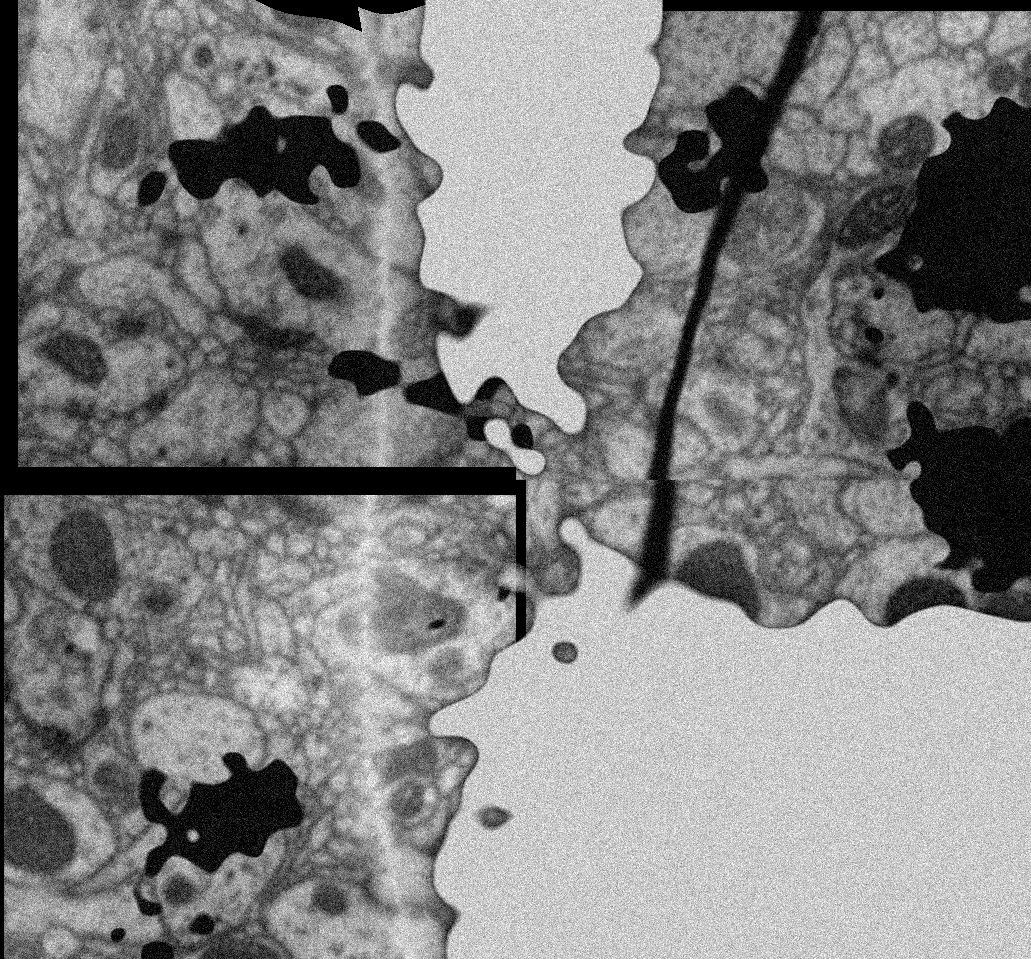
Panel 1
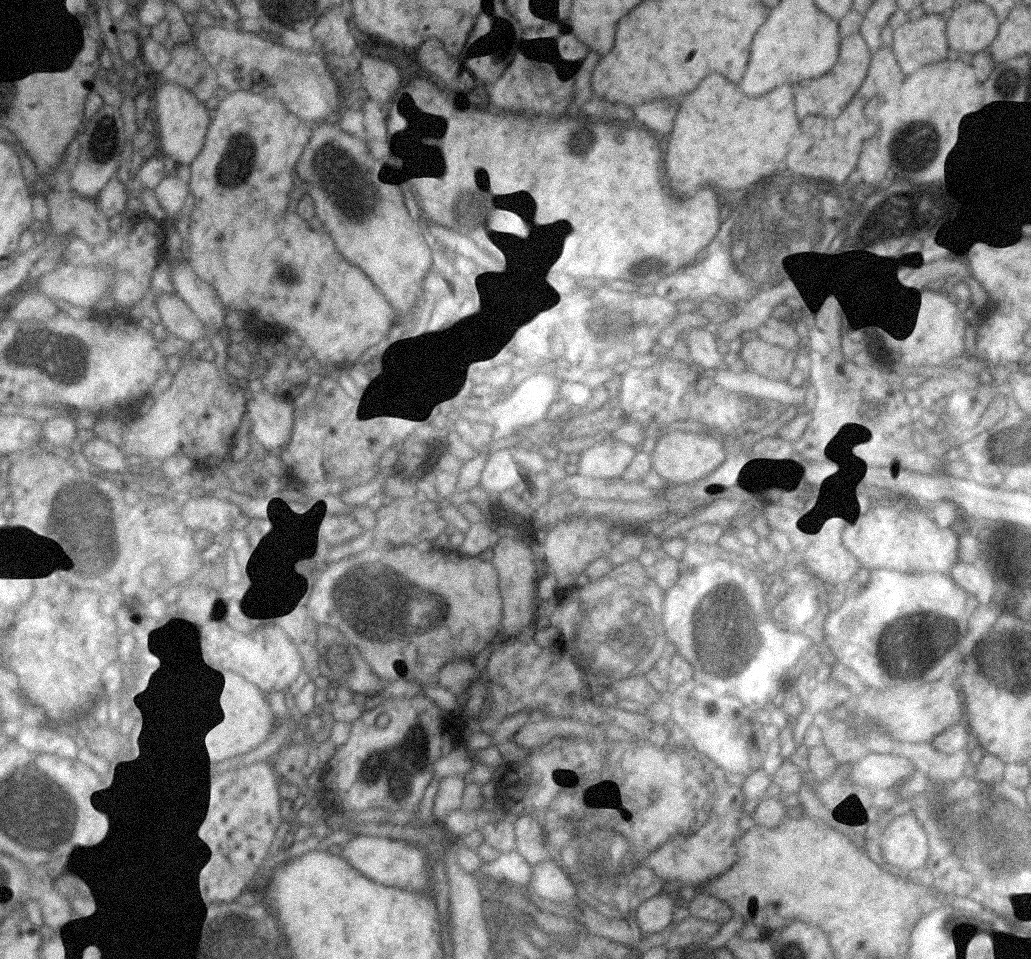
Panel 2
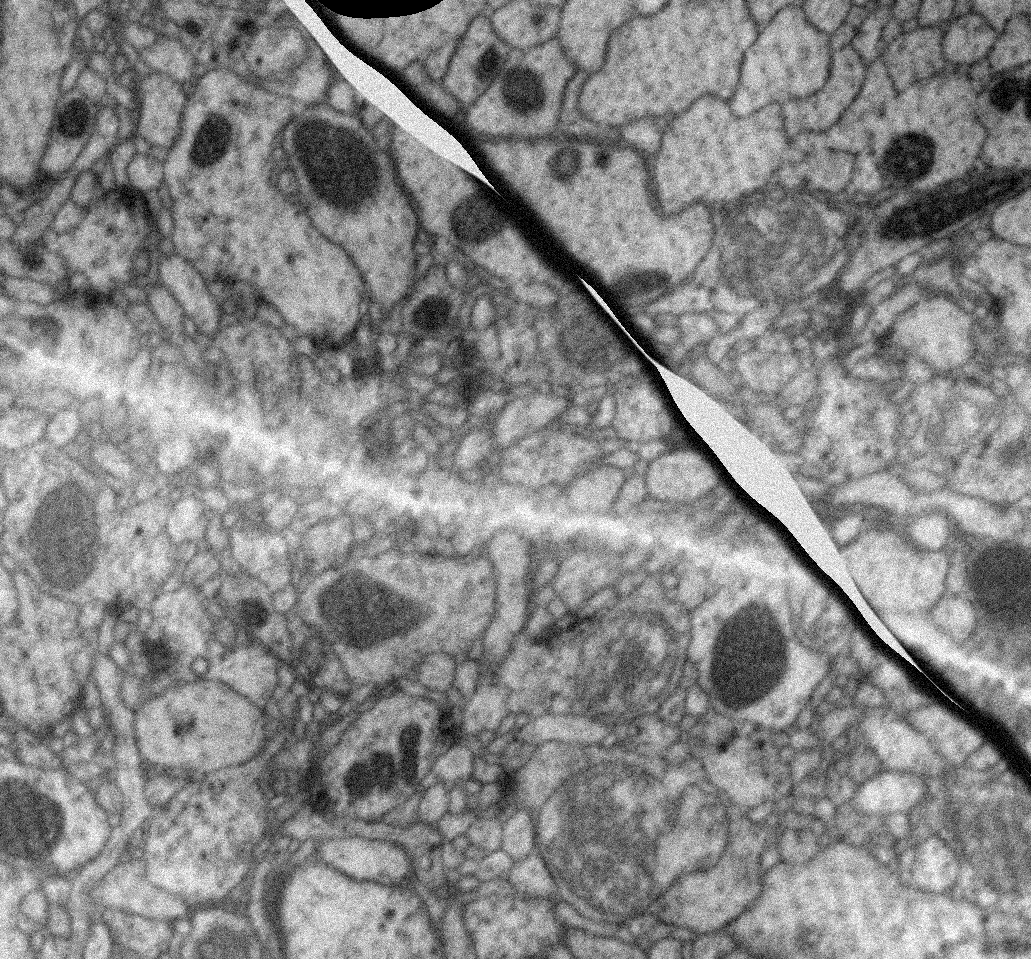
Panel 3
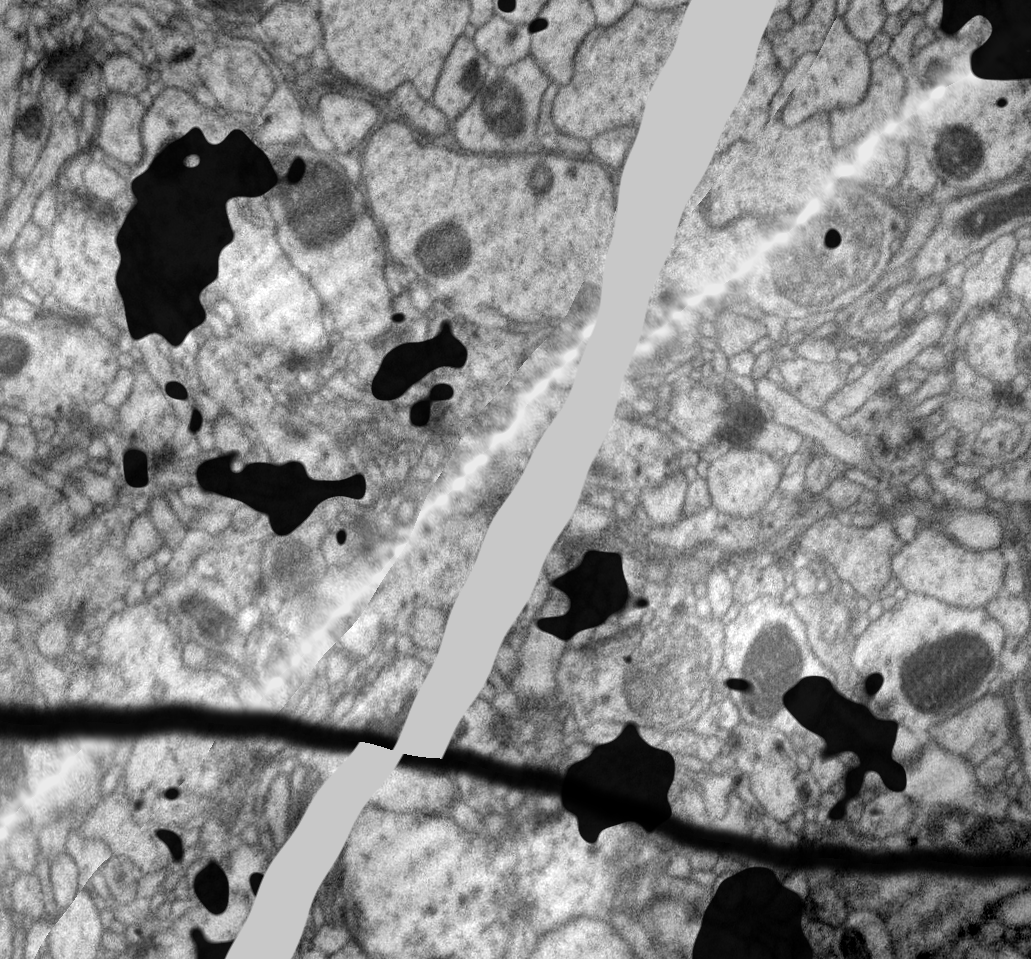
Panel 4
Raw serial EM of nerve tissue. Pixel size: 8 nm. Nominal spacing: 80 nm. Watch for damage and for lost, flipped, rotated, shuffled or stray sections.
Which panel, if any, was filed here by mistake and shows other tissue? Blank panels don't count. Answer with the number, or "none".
none

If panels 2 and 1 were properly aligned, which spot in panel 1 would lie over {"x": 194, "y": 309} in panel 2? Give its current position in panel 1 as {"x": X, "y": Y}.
{"x": 211, "y": 310}

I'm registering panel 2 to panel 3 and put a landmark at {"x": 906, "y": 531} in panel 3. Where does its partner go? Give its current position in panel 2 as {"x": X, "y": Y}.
{"x": 917, "y": 512}

